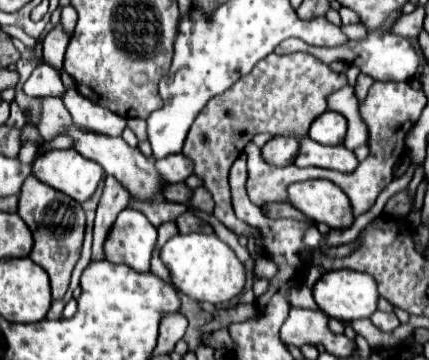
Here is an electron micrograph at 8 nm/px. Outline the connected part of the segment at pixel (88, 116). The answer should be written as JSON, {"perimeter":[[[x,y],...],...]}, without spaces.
{"perimeter":[[[75,86],[65,88],[63,94],[63,104],[73,116],[73,122],[85,130],[99,132],[99,134],[109,134],[109,136],[121,136],[125,128],[125,118],[113,114],[111,110],[83,98]]]}

